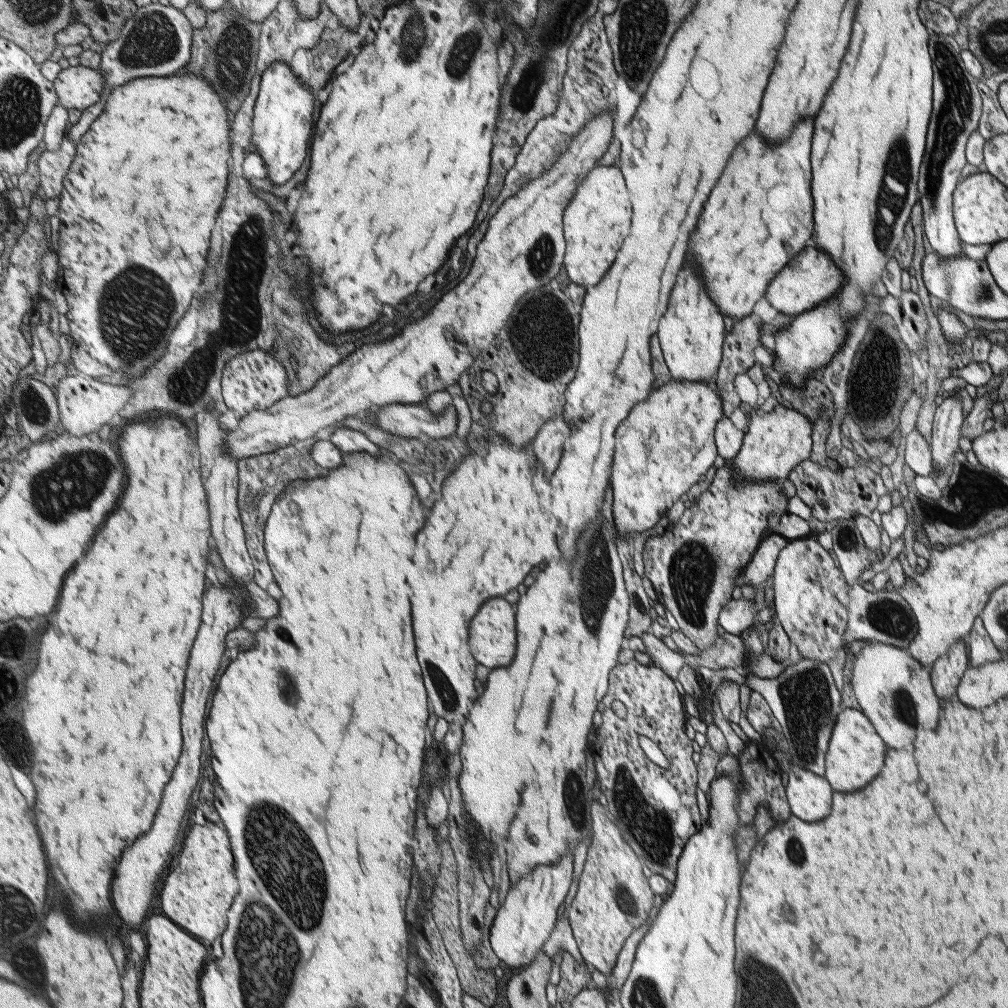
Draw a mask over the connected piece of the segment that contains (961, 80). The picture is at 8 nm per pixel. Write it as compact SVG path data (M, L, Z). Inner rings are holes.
M929 32L932 109L927 125L924 157L921 158L916 184L918 201L923 212L925 238L941 258L953 258L962 254L961 240L952 215L952 194L966 163L964 150L968 136L976 130L981 116L981 98L975 86L979 80L964 69L959 54L953 54L953 48L955 42L951 36Z

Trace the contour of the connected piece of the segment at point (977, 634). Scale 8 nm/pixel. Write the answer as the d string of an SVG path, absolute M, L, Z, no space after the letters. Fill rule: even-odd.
M979 615L973 621L972 629L965 637L964 642L969 646L968 664L971 667L981 666L986 662L1001 658L1000 652L997 651L983 629L982 619Z

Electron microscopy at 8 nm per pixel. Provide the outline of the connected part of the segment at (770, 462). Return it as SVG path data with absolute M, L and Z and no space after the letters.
M778 403L777 407L773 407L769 413L763 413L763 415L758 416L755 411L751 411L747 418L747 433L742 436L740 449L731 460L731 467L735 471L736 478L748 480L748 482L753 482L754 480L783 481L785 478L788 478L788 472L795 468L799 461L809 458L812 423L810 420L807 420L806 416L799 414L793 408L789 409Z

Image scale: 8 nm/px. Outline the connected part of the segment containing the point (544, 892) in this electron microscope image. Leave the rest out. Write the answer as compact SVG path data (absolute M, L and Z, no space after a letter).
M571 850L552 864L536 864L531 873L515 885L507 883L505 902L495 915L490 942L498 957L511 968L524 968L535 960L557 921L557 908L565 900L571 884Z

